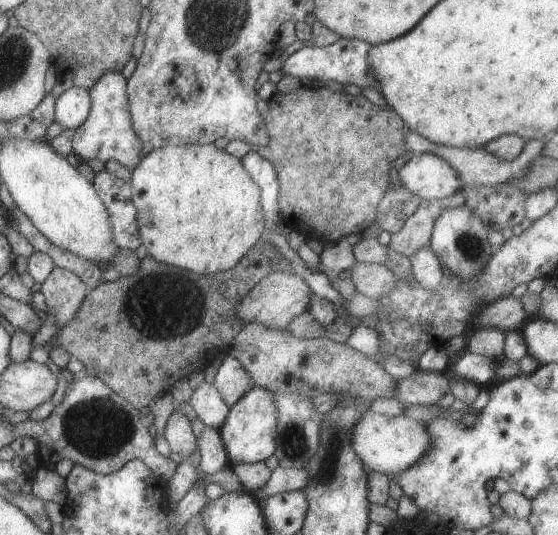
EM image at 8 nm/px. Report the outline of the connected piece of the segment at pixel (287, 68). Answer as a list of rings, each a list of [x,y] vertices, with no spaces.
[[[338,38],[333,44],[324,47],[305,47],[295,51],[280,64],[280,69],[285,76],[297,79],[317,80],[318,82],[334,81],[340,86],[354,85],[358,88],[374,88],[378,90],[376,78],[372,76],[372,70],[368,66],[368,50],[370,45],[355,39]]]

